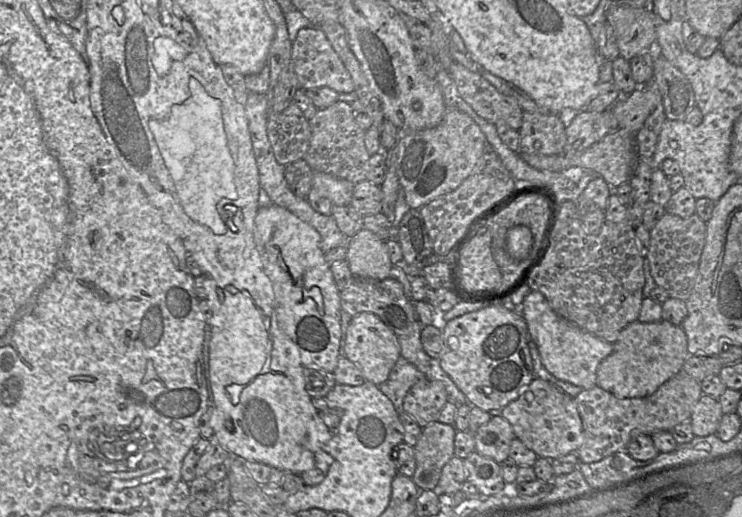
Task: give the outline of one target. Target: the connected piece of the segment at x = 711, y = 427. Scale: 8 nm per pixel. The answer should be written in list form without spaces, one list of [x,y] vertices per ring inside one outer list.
[[[703,393],[694,405],[689,417],[694,436],[714,434],[723,415],[719,400]]]

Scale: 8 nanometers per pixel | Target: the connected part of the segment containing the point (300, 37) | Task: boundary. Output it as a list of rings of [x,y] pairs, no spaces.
[[[306,27],[298,31],[292,45],[291,59],[301,89],[329,87],[338,93],[351,93],[355,90],[349,71],[319,27]]]

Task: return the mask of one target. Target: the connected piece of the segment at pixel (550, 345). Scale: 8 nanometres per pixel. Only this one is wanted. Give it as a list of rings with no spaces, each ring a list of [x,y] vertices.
[[[531,291],[524,299],[522,317],[527,324],[528,335],[537,345],[542,364],[545,369],[557,379],[569,382],[583,389],[590,389],[596,385],[596,371],[600,362],[613,351],[613,344],[600,339],[578,326],[557,315],[546,298],[538,291]]]

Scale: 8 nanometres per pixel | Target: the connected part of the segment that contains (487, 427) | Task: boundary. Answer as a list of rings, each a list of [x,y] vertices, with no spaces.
[[[497,412],[474,433],[475,451],[501,464],[510,458],[510,444],[514,438],[512,426]]]

